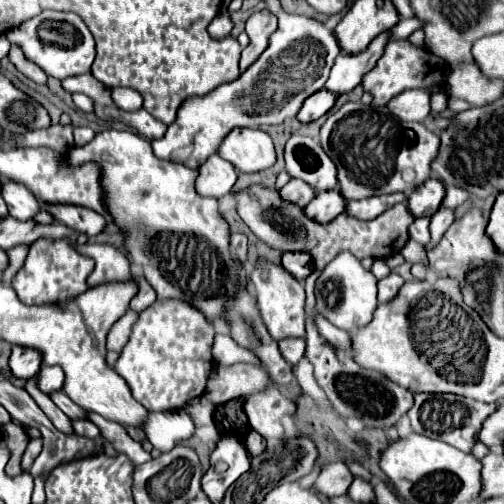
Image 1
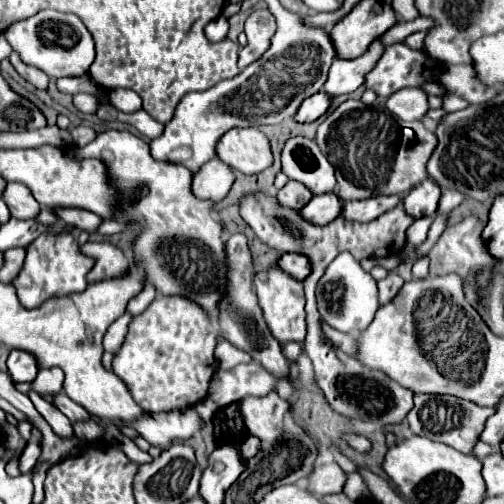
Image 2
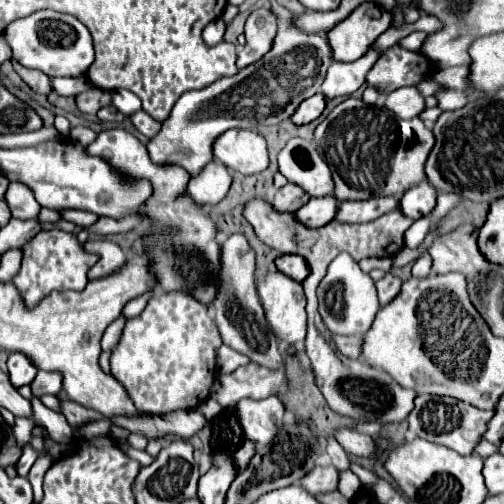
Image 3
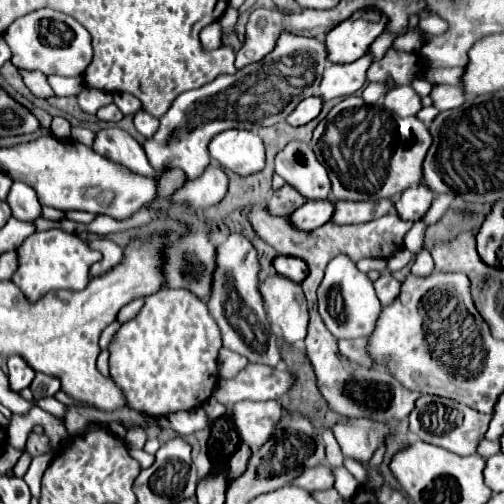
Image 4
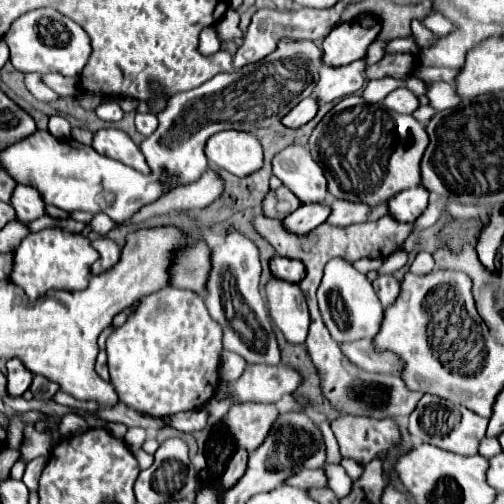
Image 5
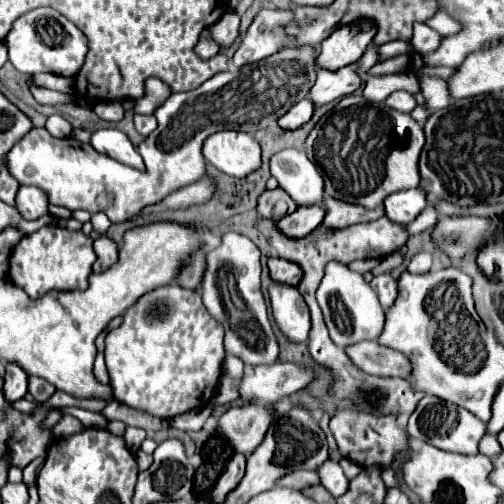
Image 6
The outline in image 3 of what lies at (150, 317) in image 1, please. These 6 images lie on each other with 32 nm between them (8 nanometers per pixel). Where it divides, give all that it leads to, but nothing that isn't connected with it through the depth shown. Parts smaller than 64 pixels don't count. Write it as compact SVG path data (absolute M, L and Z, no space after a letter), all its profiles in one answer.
M186 292L158 294L140 316L126 322L122 340L112 350L110 366L142 414L190 410L210 394L220 344L218 328L204 304L192 300Z

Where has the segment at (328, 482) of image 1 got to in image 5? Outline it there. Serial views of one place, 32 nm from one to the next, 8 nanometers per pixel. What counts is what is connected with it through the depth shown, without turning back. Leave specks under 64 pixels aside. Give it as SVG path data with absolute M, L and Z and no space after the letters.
M316 468L316 470L298 472L296 476L288 478L286 484L296 486L296 488L304 488L304 490L310 490L310 488L326 488L328 486L328 478L324 474L324 468Z

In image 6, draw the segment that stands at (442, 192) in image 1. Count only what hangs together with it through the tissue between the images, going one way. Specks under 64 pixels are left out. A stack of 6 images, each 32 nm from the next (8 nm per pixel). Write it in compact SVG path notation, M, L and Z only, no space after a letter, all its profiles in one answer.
M422 188L402 190L384 200L386 216L398 224L410 224L424 208L426 208L426 192Z

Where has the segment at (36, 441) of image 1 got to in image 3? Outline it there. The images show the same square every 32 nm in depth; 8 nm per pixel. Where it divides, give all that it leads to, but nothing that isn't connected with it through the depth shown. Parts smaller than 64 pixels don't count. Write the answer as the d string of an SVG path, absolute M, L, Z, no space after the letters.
M26 444L26 446L22 448L22 456L20 456L18 464L16 464L18 474L28 474L28 472L30 472L30 468L32 468L32 464L36 462L38 454L40 454L40 452L38 452L32 444Z

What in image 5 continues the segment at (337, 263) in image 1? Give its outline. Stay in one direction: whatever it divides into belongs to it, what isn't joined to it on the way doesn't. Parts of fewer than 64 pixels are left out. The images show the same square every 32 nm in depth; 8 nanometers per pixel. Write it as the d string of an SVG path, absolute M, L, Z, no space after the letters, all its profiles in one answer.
M334 258L326 264L324 278L318 288L318 306L320 306L320 314L324 318L326 328L330 330L332 338L338 344L376 336L376 328L380 326L382 312L384 312L370 280L364 274L360 274L352 266L352 262L344 258Z

